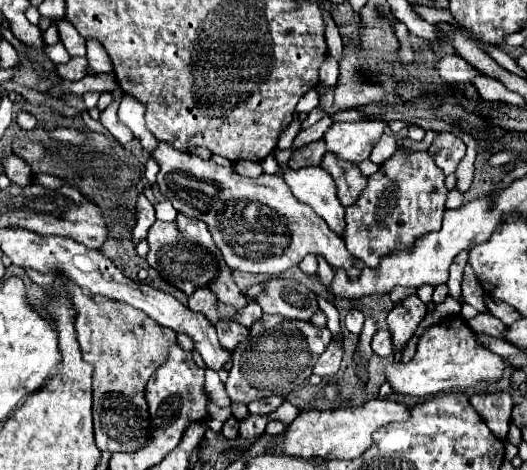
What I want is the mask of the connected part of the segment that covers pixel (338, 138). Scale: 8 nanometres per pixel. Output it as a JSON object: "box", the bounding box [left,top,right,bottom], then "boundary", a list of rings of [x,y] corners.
{"box":[323,119,387,163],"boundary":[[[365,119],[357,121],[357,123],[333,123],[327,129],[327,133],[323,135],[323,139],[327,141],[327,151],[333,151],[335,155],[339,155],[341,159],[347,159],[351,163],[361,163],[361,161],[369,159],[371,149],[381,139],[385,127],[387,127],[385,121],[365,121]]]}

